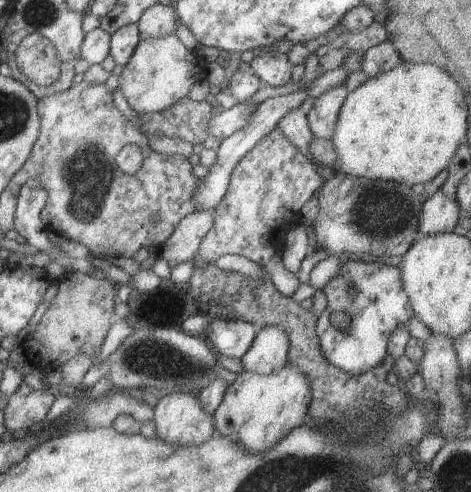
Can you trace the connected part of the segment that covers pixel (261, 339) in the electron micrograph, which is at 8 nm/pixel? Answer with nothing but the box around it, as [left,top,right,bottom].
[242,326,289,376]

